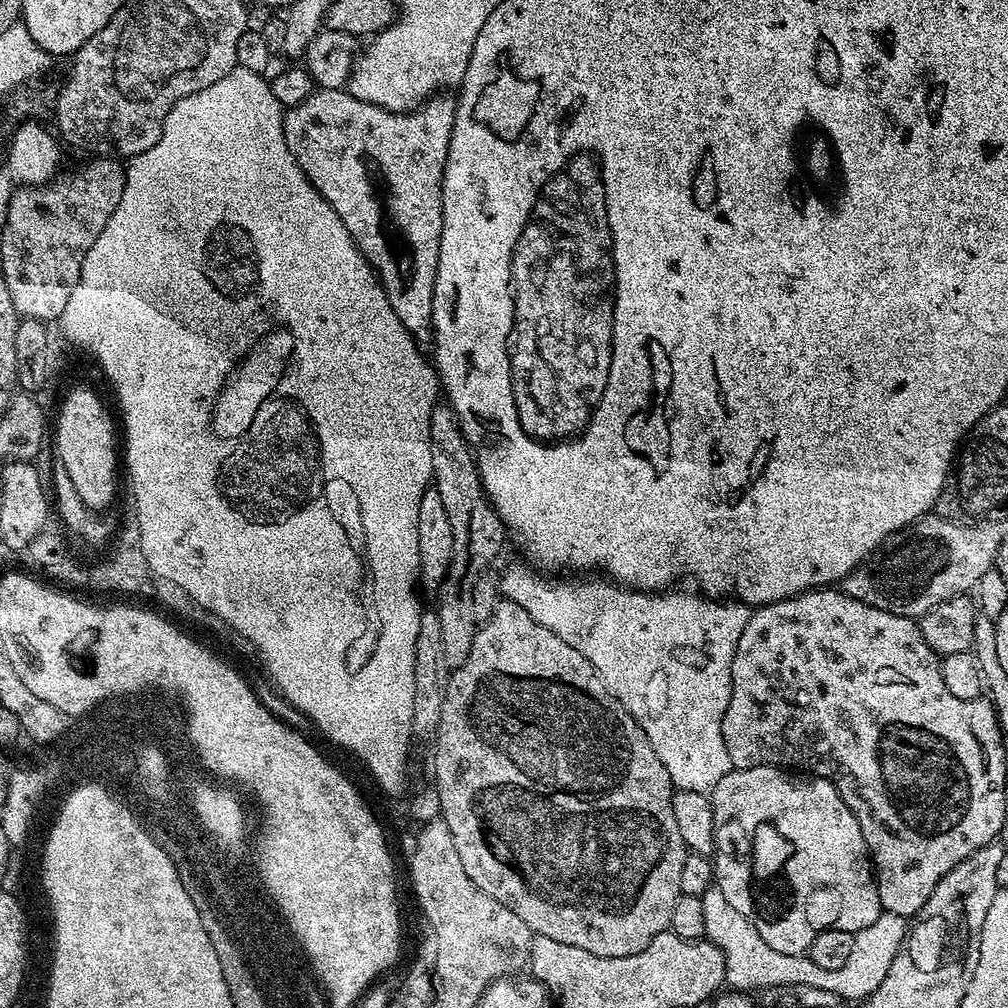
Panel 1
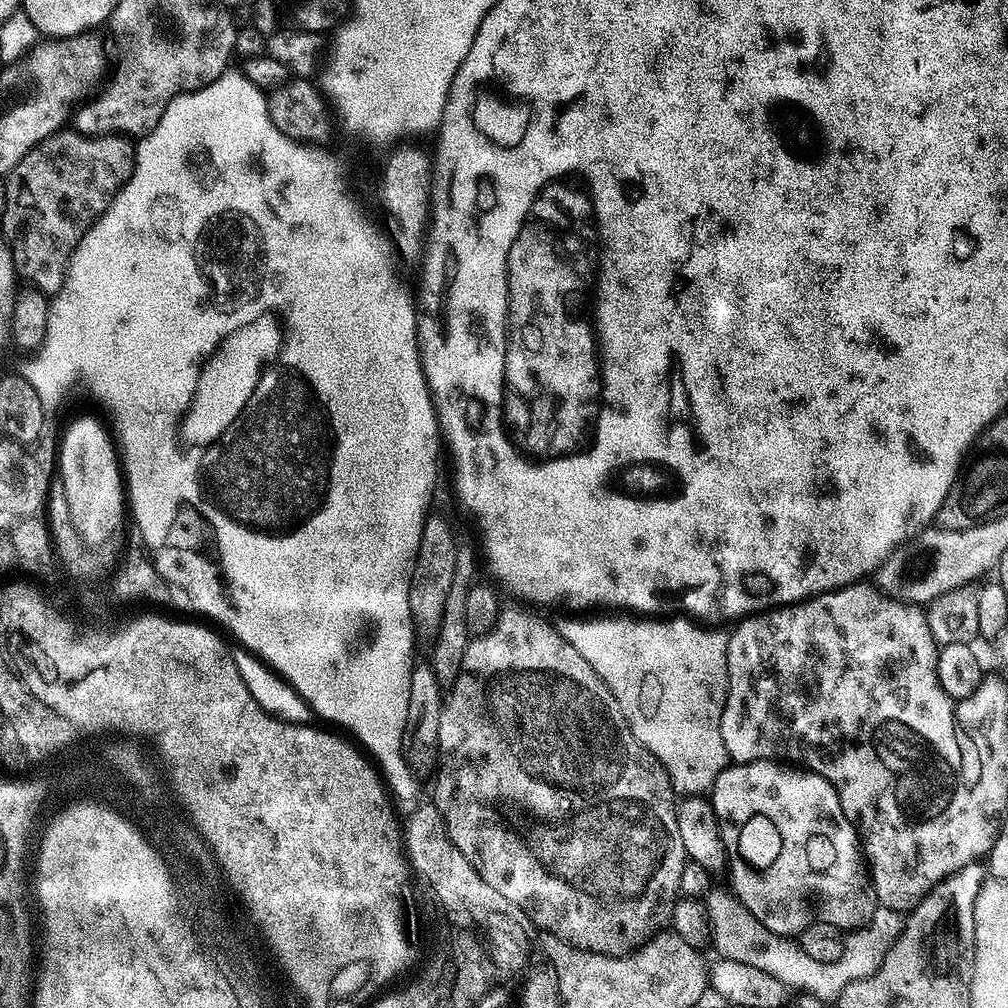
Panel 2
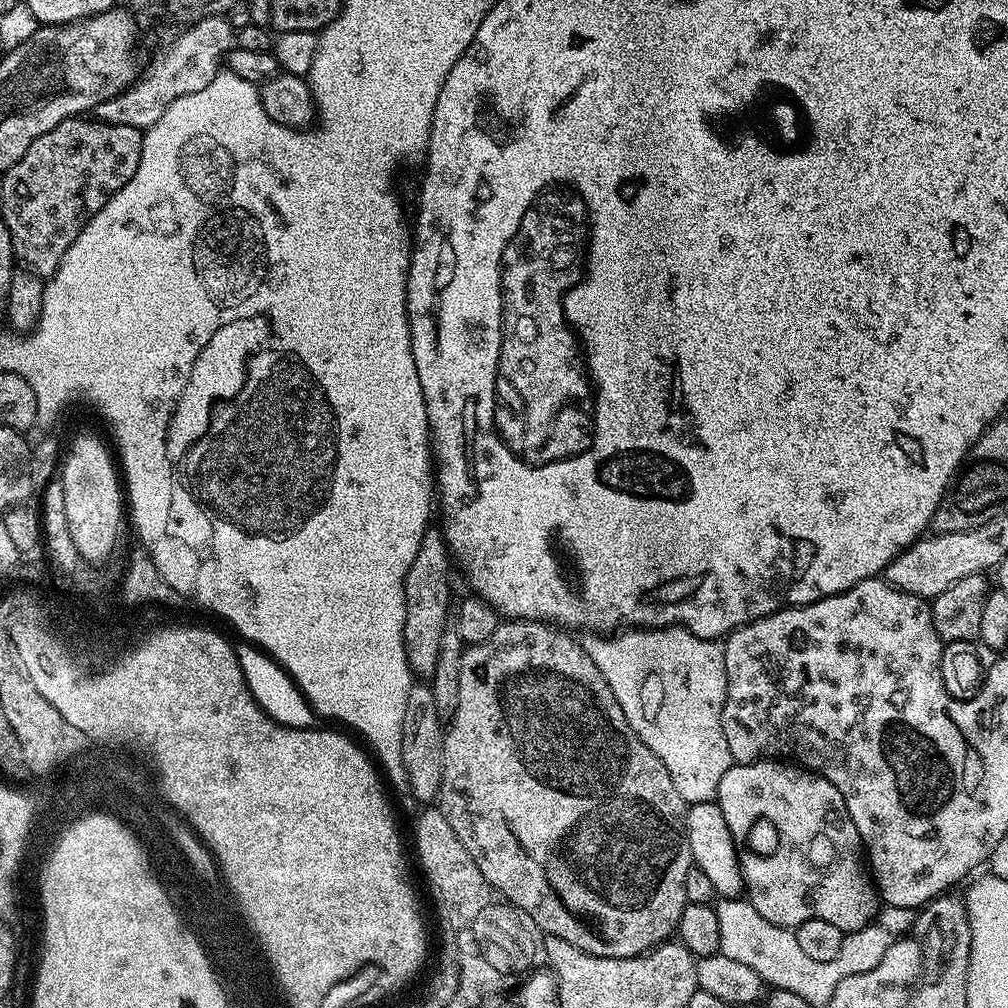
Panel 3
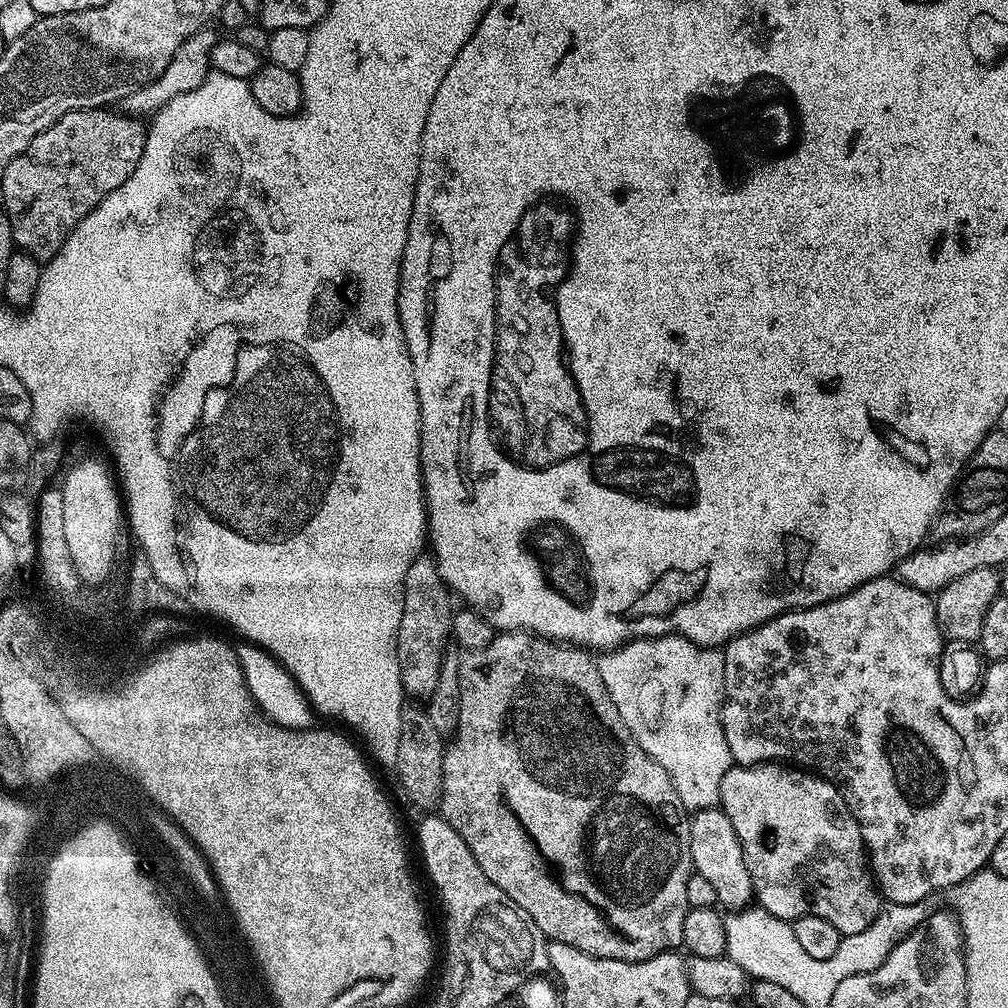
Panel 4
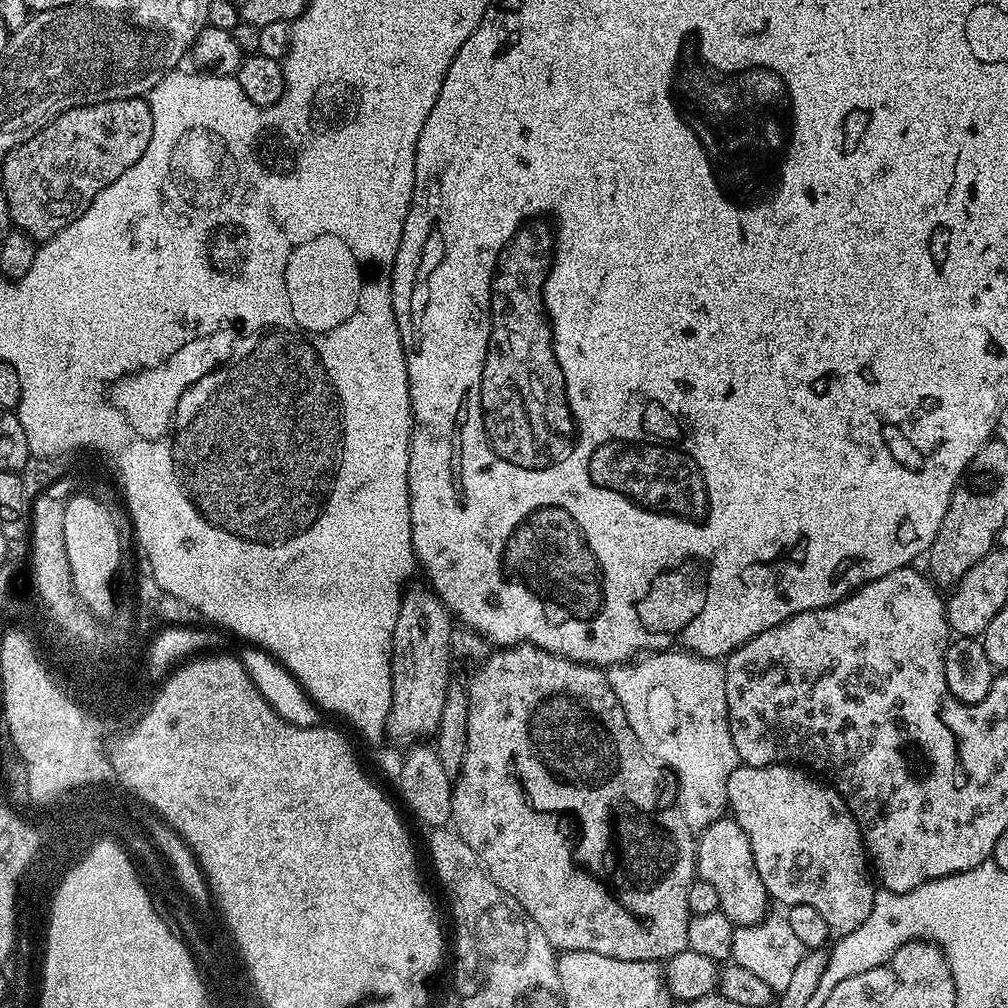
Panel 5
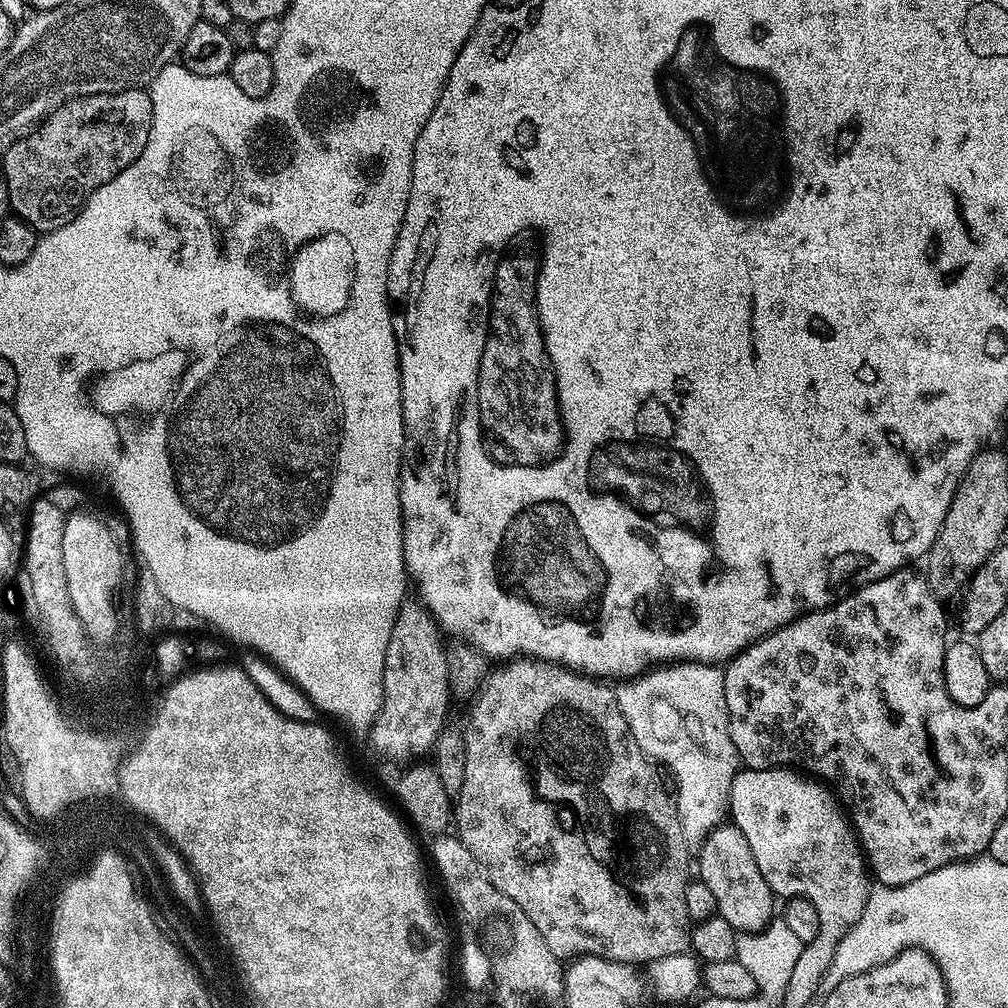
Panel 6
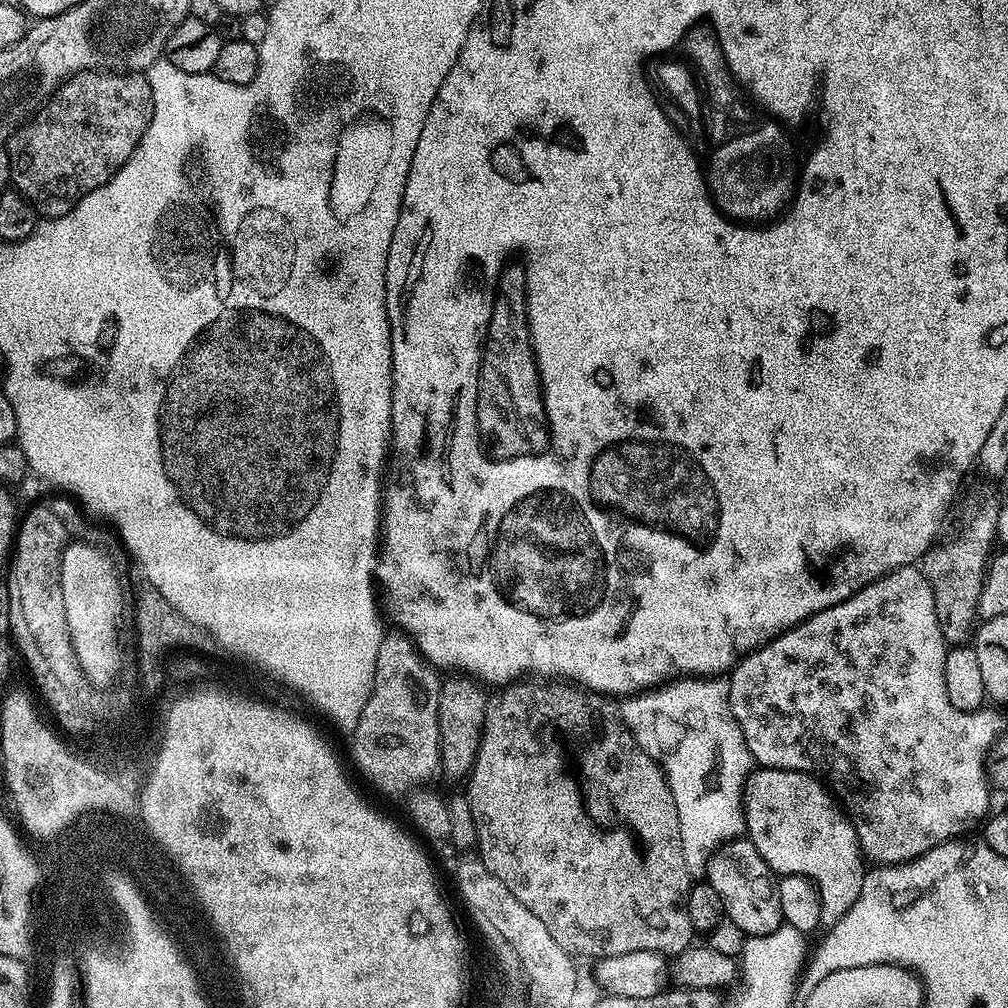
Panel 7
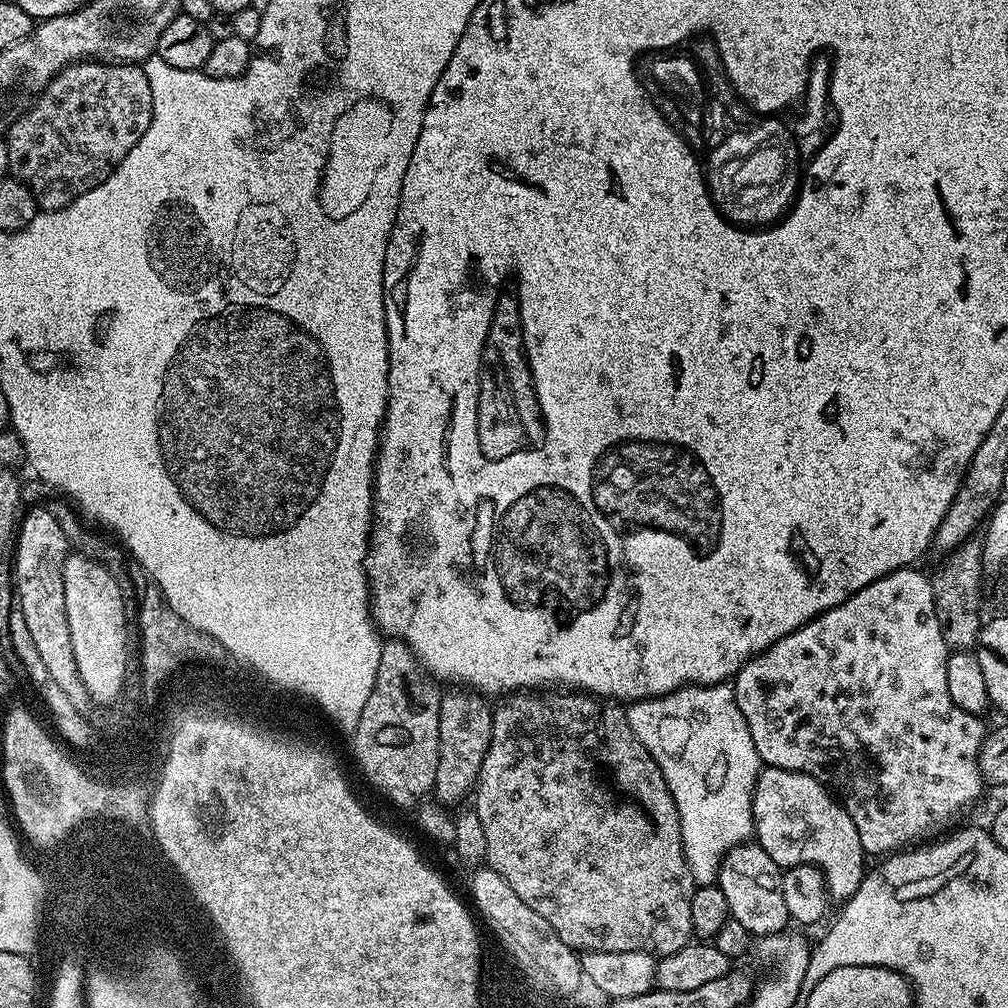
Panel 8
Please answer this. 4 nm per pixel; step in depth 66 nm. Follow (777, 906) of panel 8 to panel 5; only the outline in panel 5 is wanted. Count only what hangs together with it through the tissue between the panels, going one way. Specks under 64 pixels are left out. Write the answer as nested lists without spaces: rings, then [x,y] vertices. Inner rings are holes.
[[[721,818],[703,828],[695,841],[695,848],[699,879],[710,882],[718,894],[720,911],[730,918],[732,924],[746,927],[769,915],[770,893],[766,886],[762,886],[762,878],[758,878],[754,850],[750,850],[750,838],[735,818]]]

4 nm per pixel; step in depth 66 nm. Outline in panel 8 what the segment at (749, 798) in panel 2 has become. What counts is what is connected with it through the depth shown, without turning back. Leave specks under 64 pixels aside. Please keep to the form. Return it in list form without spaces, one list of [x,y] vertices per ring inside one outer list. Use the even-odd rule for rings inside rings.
[[[769,767],[761,771],[756,778],[756,789],[752,791],[752,831],[755,843],[766,850],[773,865],[781,864],[784,870],[797,868],[799,864],[810,864],[821,869],[828,885],[828,895],[833,901],[850,899],[866,875],[866,853],[854,822],[843,808],[834,803],[832,793],[805,772],[787,772],[784,768]]]

